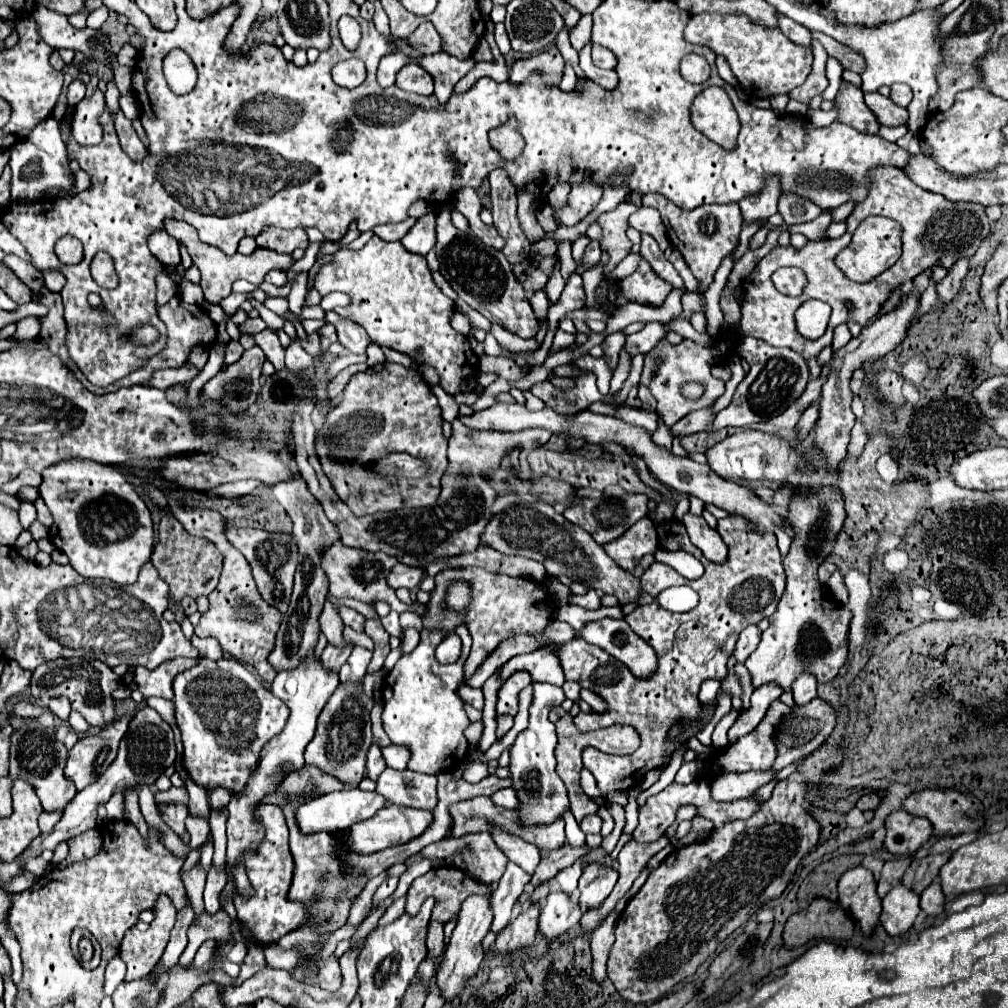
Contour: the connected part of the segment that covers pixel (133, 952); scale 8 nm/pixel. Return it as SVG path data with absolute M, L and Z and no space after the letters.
M168 898L160 900L154 910L156 910L156 918L146 932L130 928L124 934L120 950L122 950L122 960L128 966L128 972L124 978L126 982L146 978L152 966L156 966L156 962L160 960L168 944L177 912Z

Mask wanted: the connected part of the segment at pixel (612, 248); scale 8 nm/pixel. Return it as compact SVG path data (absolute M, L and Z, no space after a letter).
M622 202L614 210L604 212L598 216L596 224L602 228L600 248L608 254L608 262L604 264L604 273L610 274L614 266L630 254L630 240L626 236L628 230L628 216L638 210L632 202Z

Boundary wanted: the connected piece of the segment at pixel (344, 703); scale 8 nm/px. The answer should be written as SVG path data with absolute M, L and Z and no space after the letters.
M350 682L350 686L338 686L322 714L318 716L318 728L312 742L306 746L304 758L308 764L318 766L322 772L328 772L342 780L348 786L358 786L366 770L366 754L370 748L370 710L374 700L364 692L362 682Z

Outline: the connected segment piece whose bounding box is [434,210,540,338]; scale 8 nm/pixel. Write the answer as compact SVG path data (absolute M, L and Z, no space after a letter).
M440 210L436 214L436 246L434 252L440 262L440 274L454 288L458 298L484 314L492 324L500 324L508 332L520 338L534 338L540 330L540 324L534 316L534 310L526 298L522 284L514 278L512 266L502 252L482 244L480 238L460 232L450 222L450 212Z

